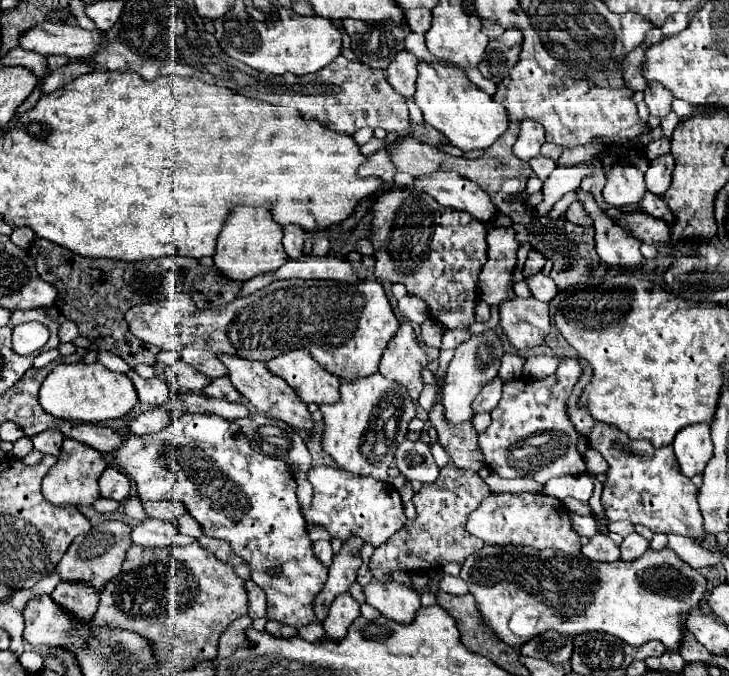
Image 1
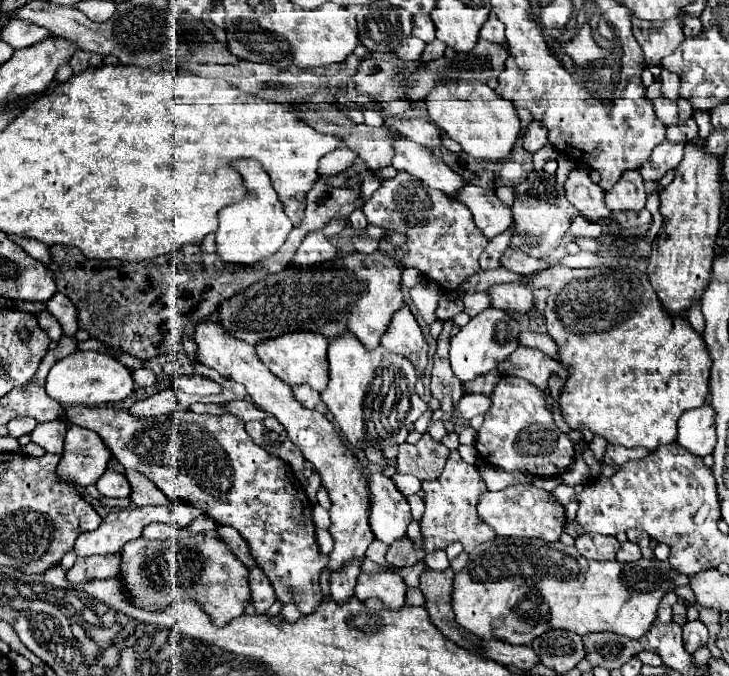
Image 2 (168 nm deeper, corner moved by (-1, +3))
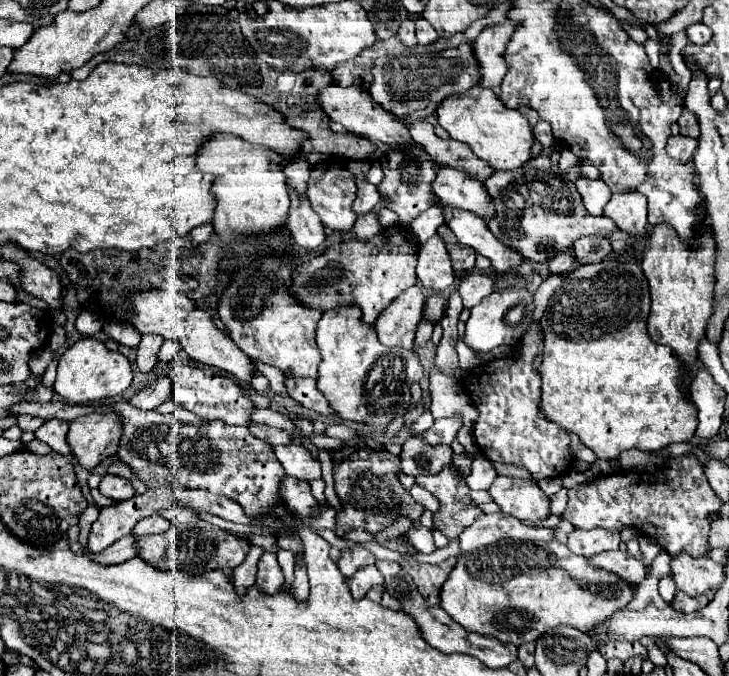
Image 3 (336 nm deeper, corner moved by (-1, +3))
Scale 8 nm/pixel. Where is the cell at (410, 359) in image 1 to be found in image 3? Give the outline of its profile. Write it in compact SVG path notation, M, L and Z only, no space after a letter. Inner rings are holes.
M420 285L408 287L400 297L396 297L396 301L388 305L388 309L382 311L382 317L374 321L378 339L386 347L412 349L416 327L422 319L422 305L424 305L422 287Z

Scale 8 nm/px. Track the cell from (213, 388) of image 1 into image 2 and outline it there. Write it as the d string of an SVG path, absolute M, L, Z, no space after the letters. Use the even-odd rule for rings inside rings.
M200 375L178 377L174 381L174 387L176 389L182 389L186 393L196 393L196 395L210 395L210 393L220 393L222 391L222 387L216 381L206 379L206 377L200 377Z

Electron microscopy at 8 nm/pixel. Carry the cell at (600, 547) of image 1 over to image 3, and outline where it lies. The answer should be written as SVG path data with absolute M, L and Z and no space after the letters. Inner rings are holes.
M574 529L568 535L568 549L582 557L592 557L604 551L616 551L620 545L620 531L616 529Z

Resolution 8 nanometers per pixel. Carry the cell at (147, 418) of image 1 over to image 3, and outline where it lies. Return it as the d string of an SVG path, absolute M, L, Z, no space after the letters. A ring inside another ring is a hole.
M162 375L156 383L148 385L140 393L136 393L130 399L130 405L134 405L136 409L142 409L142 411L150 411L150 409L156 409L158 405L162 405L166 399L170 399L170 377Z

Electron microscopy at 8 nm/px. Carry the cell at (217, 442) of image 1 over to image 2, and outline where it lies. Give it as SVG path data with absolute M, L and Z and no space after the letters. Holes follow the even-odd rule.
M114 407L66 409L66 417L70 417L74 425L96 431L124 469L140 471L170 499L180 499L202 509L204 515L214 519L218 525L234 527L250 545L252 557L272 581L276 599L282 605L296 603L302 615L312 615L318 609L322 603L320 573L328 565L328 555L320 553L314 537L312 505L306 499L306 493L302 491L302 485L294 477L290 465L258 447L244 431L244 421L234 415L196 415L186 409L176 409L166 417L138 419L126 409Z

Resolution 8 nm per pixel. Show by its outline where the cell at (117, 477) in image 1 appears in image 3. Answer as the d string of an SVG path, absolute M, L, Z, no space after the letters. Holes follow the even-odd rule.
M104 475L98 489L104 497L110 497L112 501L126 501L126 499L134 497L134 493L136 493L128 479L116 477L116 475Z

